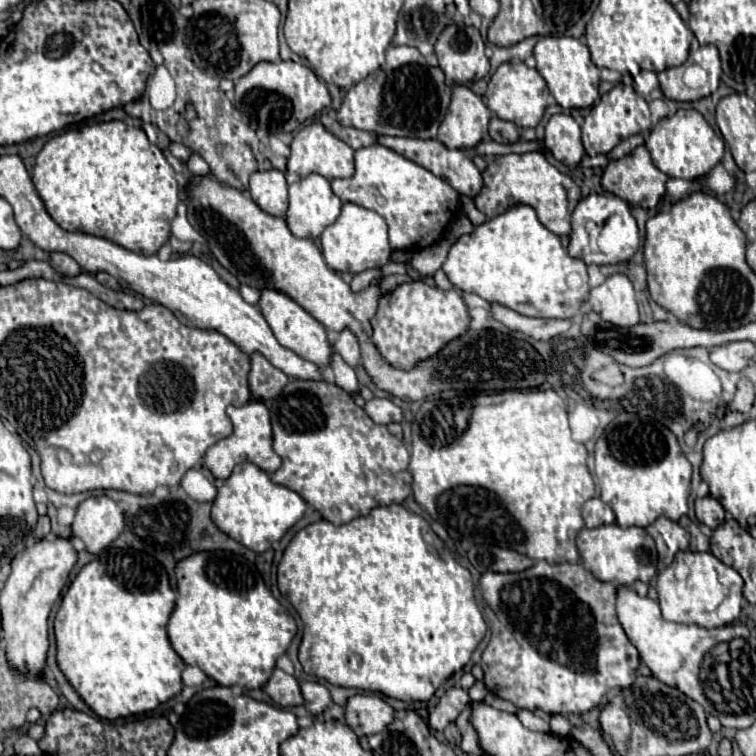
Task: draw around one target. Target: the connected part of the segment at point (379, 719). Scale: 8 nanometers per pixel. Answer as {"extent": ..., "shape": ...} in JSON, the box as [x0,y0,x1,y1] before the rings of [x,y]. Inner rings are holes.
{"extent":[345,695,393,735],"shape":[[[353,695],[345,705],[345,721],[357,735],[373,735],[393,721],[393,707],[379,695]]]}

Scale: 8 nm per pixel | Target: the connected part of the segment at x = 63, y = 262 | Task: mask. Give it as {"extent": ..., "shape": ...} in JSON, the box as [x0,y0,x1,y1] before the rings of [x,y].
{"extent":[49,253,81,277],"shape":[[[51,253],[51,259],[49,259],[51,267],[61,273],[61,275],[67,275],[67,277],[77,277],[81,273],[81,267],[77,265],[75,259],[71,259],[67,253]]]}

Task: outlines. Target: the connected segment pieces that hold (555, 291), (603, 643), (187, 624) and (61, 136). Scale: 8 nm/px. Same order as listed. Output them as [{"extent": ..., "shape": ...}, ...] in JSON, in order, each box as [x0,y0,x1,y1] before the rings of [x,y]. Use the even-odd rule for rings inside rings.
[{"extent":[443,205,589,319],"shape":[[[529,205],[511,207],[491,221],[475,227],[473,233],[461,235],[451,247],[447,261],[443,263],[443,271],[457,289],[465,293],[475,293],[489,303],[499,303],[527,317],[569,319],[579,313],[585,295],[589,293],[587,265],[581,259],[573,259],[567,255],[559,237],[541,225],[533,207]]]},{"extent":[479,561,639,715],"shape":[[[537,561],[521,573],[485,571],[479,587],[487,605],[493,609],[499,625],[491,629],[491,641],[483,651],[481,667],[485,685],[491,693],[515,703],[519,709],[541,709],[549,715],[587,713],[597,707],[601,697],[613,687],[629,687],[635,681],[639,667],[639,653],[623,633],[615,613],[615,583],[603,583],[591,575],[581,563],[549,565]]]},{"extent":[167,549,297,689],"shape":[[[217,549],[217,551],[199,551],[177,561],[175,575],[177,575],[179,597],[167,625],[167,635],[177,655],[187,665],[201,667],[219,685],[225,687],[239,685],[243,689],[263,687],[275,667],[277,657],[287,651],[293,635],[297,633],[297,623],[293,615],[287,613],[287,609],[265,587],[257,567],[249,563],[243,555]]]},{"extent":[33,121,179,255],"shape":[[[123,121],[79,125],[53,135],[37,155],[33,183],[47,213],[65,231],[85,231],[143,255],[155,255],[171,237],[171,221],[179,205],[179,183],[173,167],[159,147],[149,143],[143,129],[127,127]]]}]

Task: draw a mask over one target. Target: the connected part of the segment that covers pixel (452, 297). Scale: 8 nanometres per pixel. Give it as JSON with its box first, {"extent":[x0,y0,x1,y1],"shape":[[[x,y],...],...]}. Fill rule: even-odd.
{"extent":[371,279,471,369],"shape":[[[417,279],[381,295],[377,313],[371,319],[371,327],[371,341],[379,349],[381,357],[397,369],[413,369],[441,351],[441,347],[449,345],[453,339],[469,331],[471,317],[467,313],[461,291],[441,291],[439,287],[431,287],[425,281]]]}

